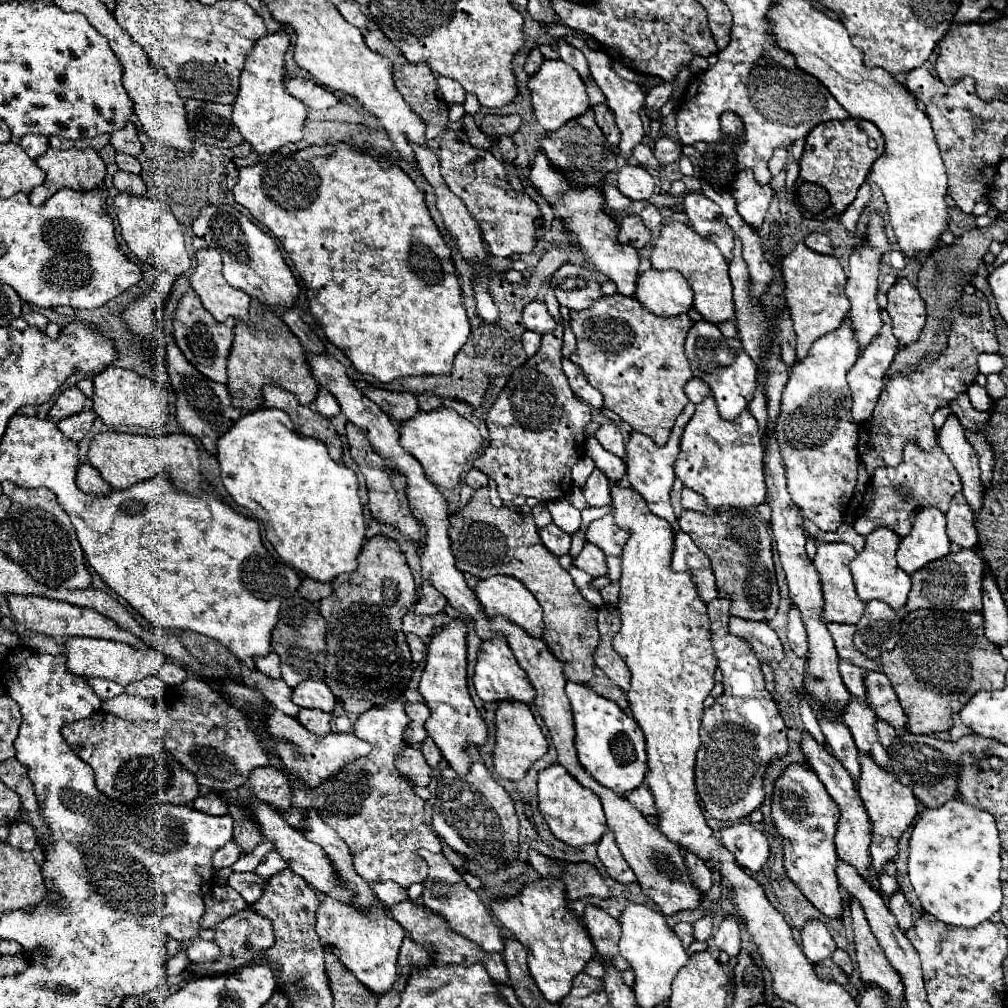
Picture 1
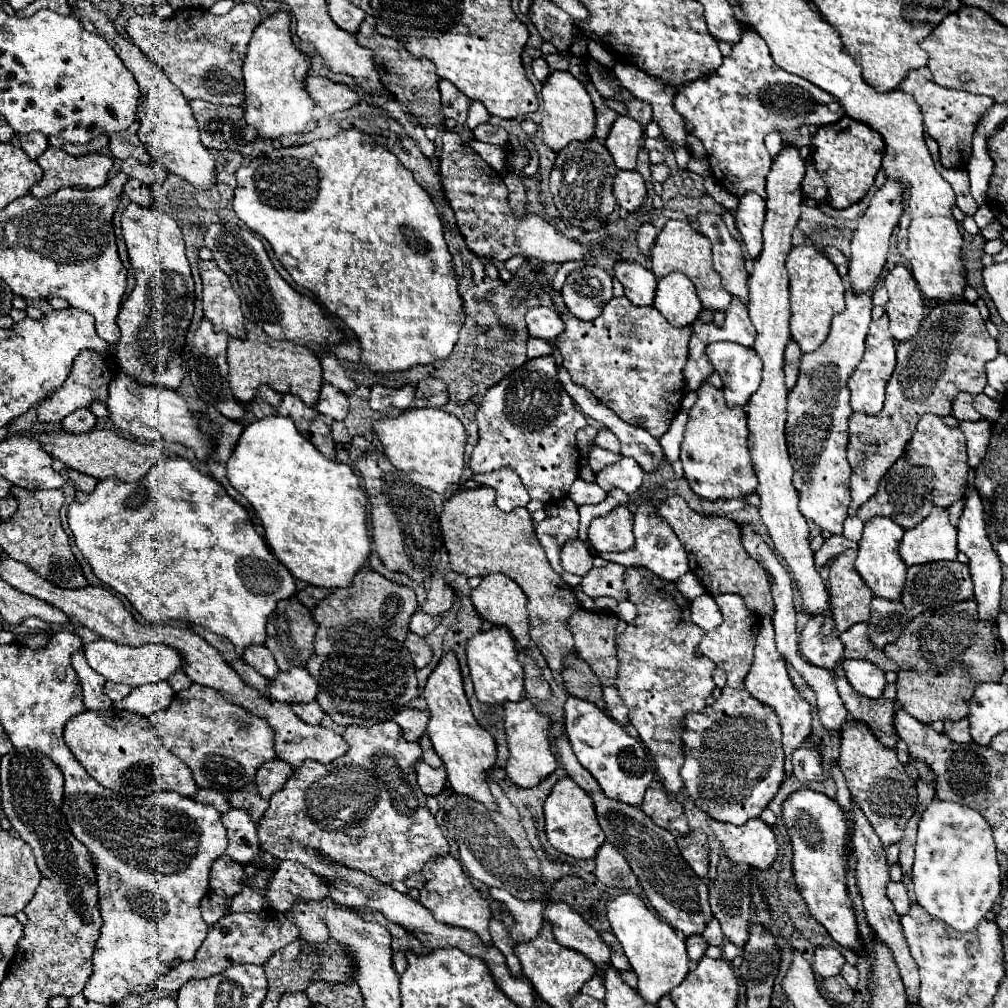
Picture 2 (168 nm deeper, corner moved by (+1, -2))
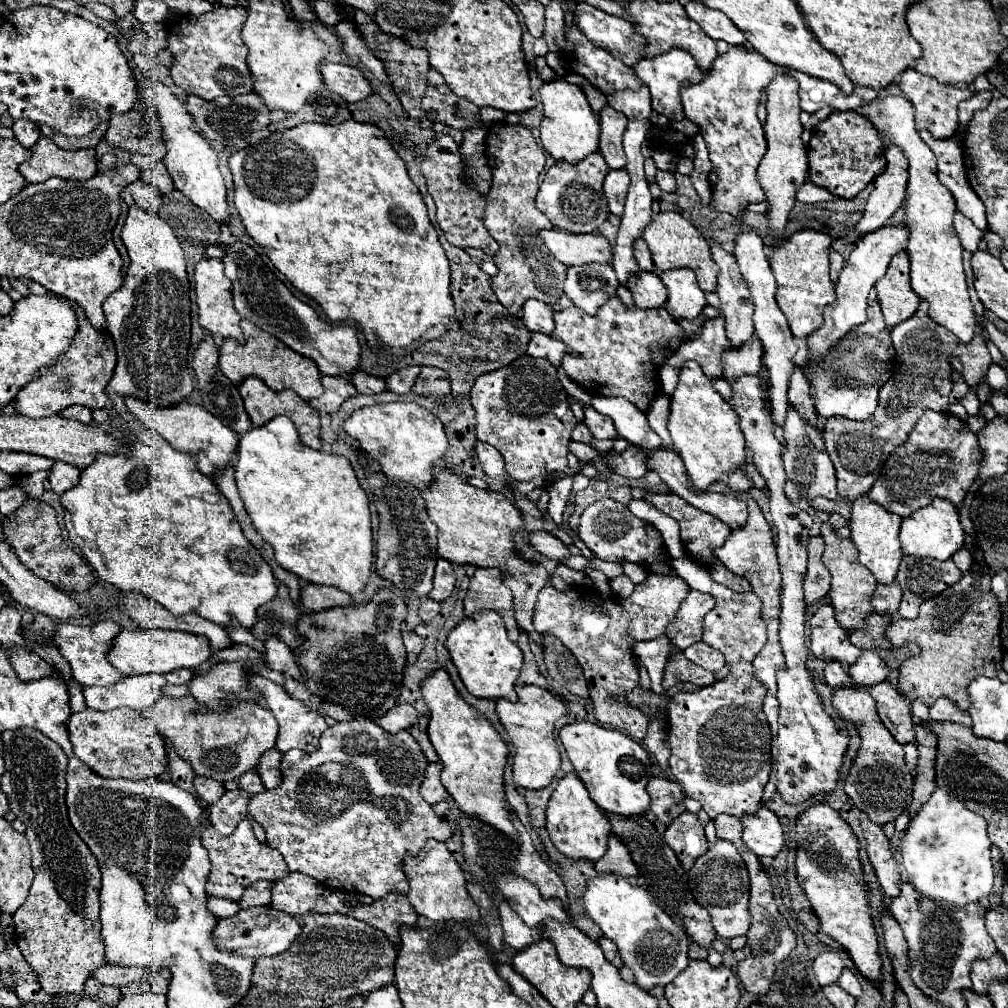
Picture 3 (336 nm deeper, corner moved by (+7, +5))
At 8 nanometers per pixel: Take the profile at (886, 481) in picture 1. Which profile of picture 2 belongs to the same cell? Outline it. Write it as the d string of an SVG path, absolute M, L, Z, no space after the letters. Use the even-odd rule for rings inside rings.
M924 415L906 447L906 455L888 469L878 485L878 493L858 509L858 517L862 521L876 515L892 517L900 527L912 529L930 513L934 505L948 509L954 501L964 497L968 471L966 437L960 427L948 427L936 415Z

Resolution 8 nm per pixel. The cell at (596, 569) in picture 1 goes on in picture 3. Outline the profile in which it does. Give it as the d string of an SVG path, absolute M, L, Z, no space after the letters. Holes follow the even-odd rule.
M546 530L532 532L530 534L530 544L534 544L540 554L544 554L544 556L548 556L552 560L558 560L558 562L562 562L562 560L572 556L568 546L562 540L558 540L554 534L546 532Z

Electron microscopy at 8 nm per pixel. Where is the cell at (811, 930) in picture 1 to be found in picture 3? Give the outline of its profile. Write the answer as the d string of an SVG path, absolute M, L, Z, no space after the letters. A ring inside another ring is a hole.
M826 950L814 958L812 968L814 968L814 976L820 982L820 986L828 986L828 984L834 984L838 980L838 976L844 968L844 962L836 952Z

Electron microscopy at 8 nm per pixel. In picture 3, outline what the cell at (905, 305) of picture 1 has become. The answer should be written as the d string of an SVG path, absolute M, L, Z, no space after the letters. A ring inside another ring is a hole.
M900 252L892 258L886 274L876 282L876 290L884 320L890 328L914 316L920 298L910 288L910 262L906 252Z

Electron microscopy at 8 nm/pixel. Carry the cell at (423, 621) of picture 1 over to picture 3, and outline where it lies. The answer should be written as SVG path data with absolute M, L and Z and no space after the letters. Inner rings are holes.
M426 598L426 600L420 604L418 616L422 618L422 622L432 622L432 618L434 618L438 612L440 612L440 604L434 602L434 600L428 600L428 598Z

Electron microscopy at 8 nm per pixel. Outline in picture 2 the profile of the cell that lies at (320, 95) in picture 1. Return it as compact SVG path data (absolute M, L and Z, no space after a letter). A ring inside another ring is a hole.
M310 75L306 77L306 89L312 101L326 113L338 113L360 103L360 95L344 83L336 83L328 77Z

